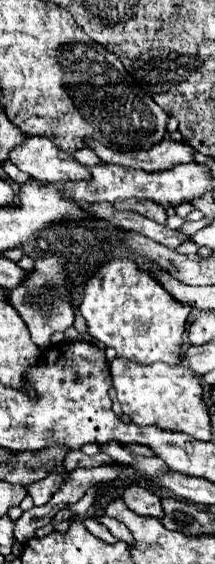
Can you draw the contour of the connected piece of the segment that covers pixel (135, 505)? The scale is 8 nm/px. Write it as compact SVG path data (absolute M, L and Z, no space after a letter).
M128 485L122 489L122 501L138 515L150 515L150 517L164 515L162 505L160 505L160 497L152 489Z

